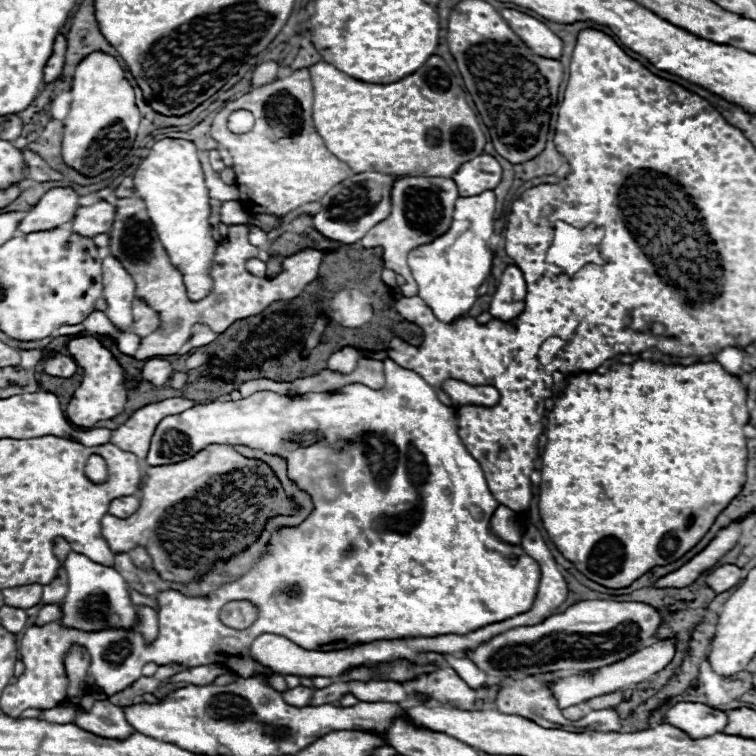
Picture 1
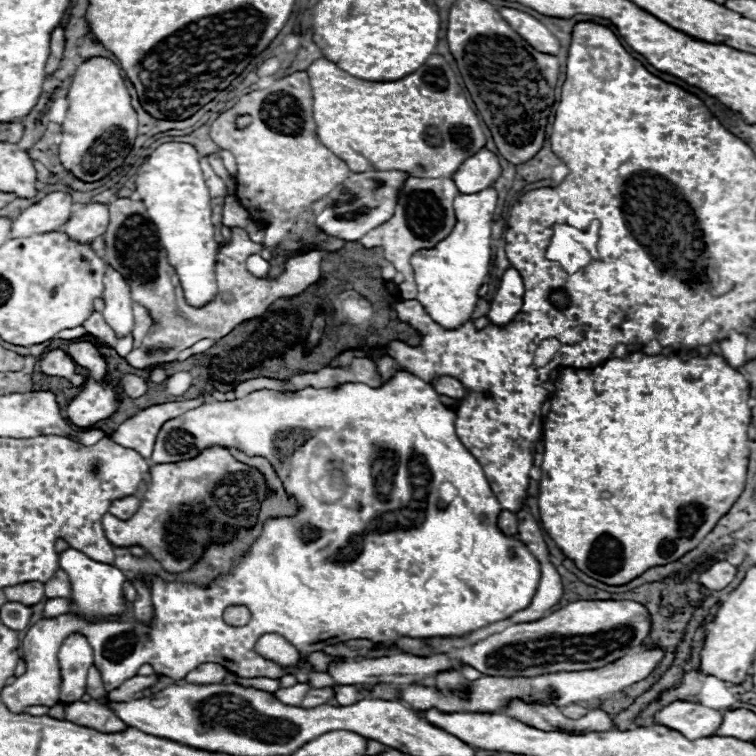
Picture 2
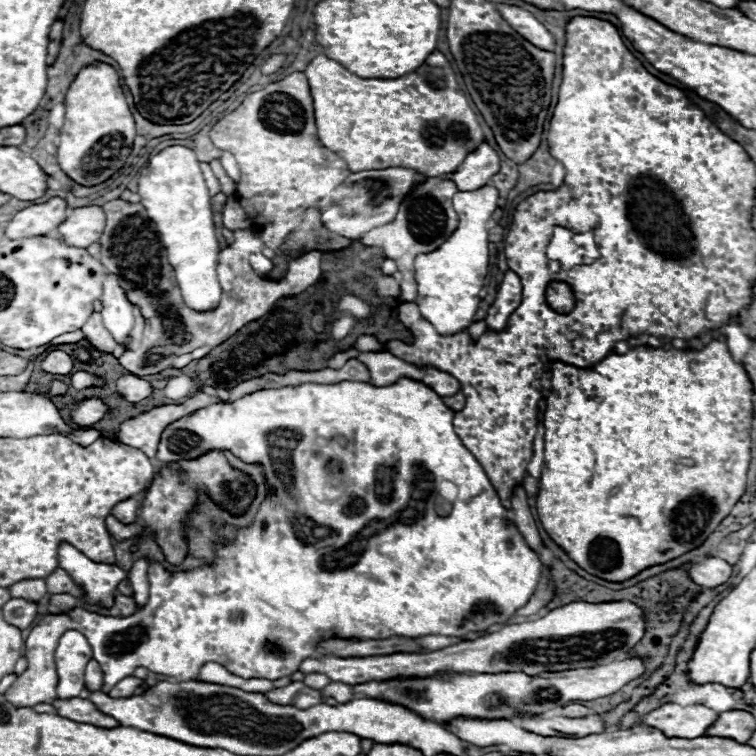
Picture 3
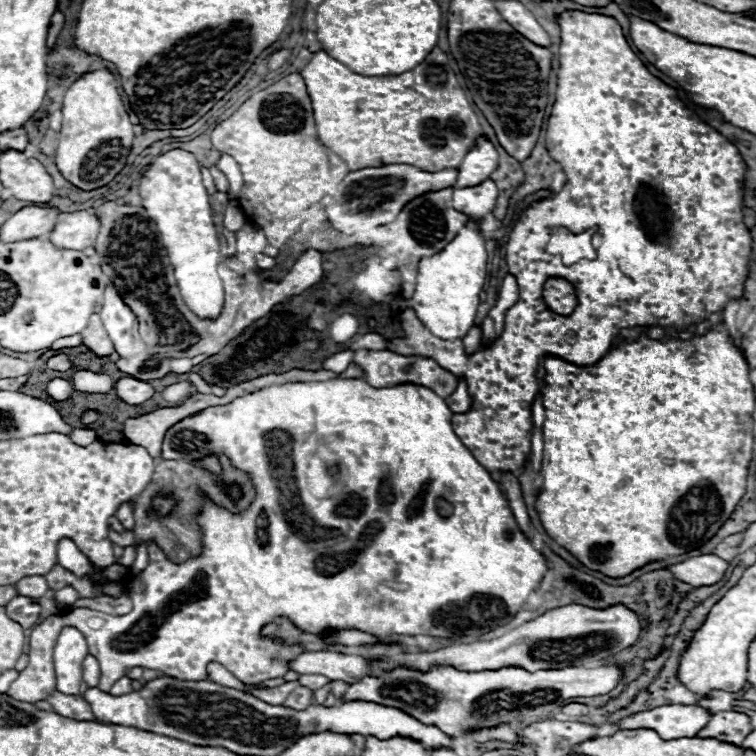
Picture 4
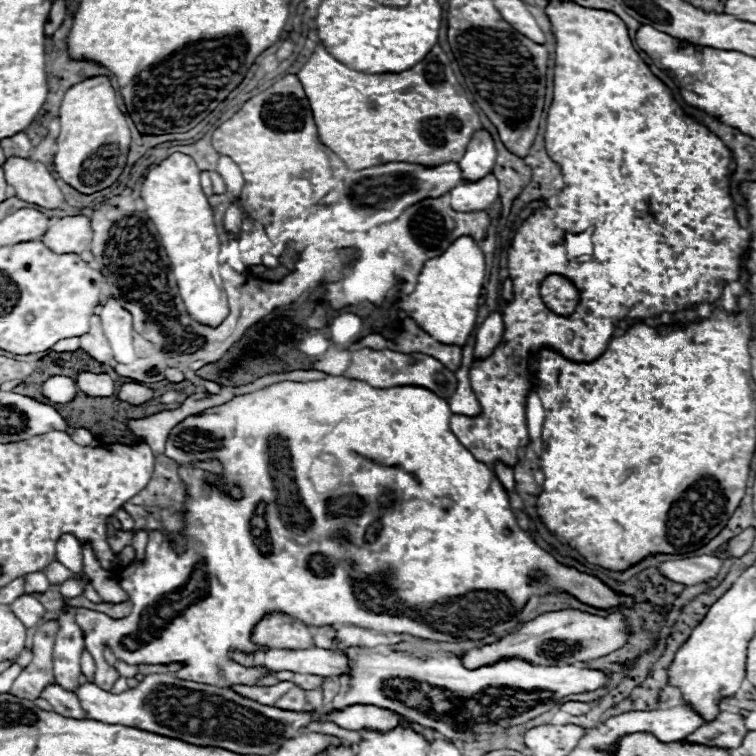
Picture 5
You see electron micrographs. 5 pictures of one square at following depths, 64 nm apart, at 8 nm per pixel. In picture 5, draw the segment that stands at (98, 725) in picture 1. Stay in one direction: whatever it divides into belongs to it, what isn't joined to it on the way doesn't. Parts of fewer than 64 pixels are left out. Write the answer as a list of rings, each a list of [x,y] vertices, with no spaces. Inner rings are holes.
[[[58,684],[48,686],[48,688],[42,692],[40,698],[48,700],[48,702],[52,704],[54,712],[58,712],[58,714],[66,714],[68,718],[88,718],[86,712],[82,710],[82,706],[80,706],[78,696],[72,694],[72,692],[62,690]]]

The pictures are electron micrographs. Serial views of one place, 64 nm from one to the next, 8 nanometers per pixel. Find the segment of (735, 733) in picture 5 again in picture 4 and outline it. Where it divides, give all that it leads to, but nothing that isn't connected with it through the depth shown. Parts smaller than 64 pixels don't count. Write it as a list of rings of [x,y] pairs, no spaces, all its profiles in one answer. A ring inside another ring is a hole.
[[[728,710],[728,712],[714,714],[710,724],[706,724],[698,732],[698,738],[716,738],[722,742],[742,746],[746,734],[750,734],[750,730],[752,730],[752,724],[750,724],[750,718],[746,714]]]

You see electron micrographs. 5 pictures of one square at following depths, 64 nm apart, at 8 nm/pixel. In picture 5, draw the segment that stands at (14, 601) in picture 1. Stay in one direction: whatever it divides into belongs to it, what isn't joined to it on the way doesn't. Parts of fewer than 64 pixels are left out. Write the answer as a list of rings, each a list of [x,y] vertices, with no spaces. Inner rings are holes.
[[[34,572],[24,578],[24,594],[34,594],[34,592],[46,592],[50,586],[48,578],[44,572]]]

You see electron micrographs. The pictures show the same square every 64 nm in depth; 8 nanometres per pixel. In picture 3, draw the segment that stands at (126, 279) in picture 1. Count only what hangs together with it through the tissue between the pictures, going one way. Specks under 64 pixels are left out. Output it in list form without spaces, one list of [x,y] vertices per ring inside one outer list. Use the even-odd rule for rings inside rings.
[[[108,274],[104,278],[104,294],[102,294],[102,320],[104,326],[110,330],[116,342],[126,342],[130,346],[130,330],[134,326],[134,314],[132,304],[126,298],[126,292],[122,290],[118,276]]]

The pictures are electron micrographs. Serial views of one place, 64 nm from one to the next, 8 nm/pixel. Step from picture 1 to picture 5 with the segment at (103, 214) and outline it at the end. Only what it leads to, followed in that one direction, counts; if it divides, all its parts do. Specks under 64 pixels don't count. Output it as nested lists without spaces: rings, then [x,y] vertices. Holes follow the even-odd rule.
[[[88,216],[58,218],[42,236],[42,242],[56,254],[80,254],[90,248],[90,240],[92,220]]]

